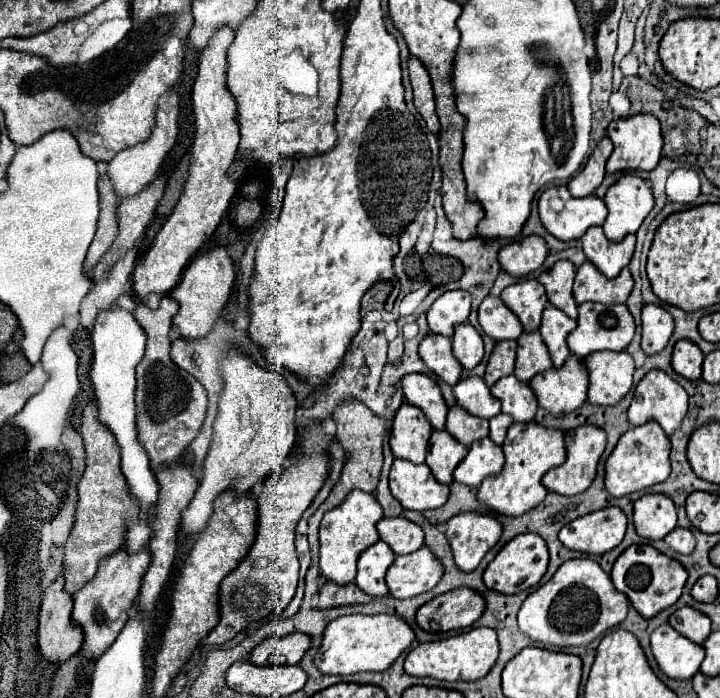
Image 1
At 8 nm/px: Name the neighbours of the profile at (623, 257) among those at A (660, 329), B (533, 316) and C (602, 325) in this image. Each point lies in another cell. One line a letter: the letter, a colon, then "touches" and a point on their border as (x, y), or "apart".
A: apart
B: apart
C: apart

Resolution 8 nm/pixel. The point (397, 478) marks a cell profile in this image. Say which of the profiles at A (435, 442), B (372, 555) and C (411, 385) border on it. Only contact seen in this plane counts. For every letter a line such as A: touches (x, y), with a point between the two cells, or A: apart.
A: touches (433, 475)
B: apart
C: apart

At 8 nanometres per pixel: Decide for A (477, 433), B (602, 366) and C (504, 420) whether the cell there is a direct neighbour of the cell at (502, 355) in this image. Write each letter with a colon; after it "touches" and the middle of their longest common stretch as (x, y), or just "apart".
A: apart
B: apart
C: apart

